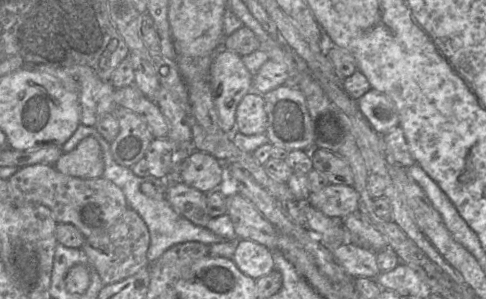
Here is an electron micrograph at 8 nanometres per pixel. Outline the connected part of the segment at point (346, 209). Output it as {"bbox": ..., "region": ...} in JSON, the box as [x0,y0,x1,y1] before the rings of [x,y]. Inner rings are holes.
{"bbox":[308,184,359,219],"region":[[[328,184],[315,193],[310,193],[308,203],[325,215],[333,219],[343,219],[347,215],[358,211],[359,195],[353,186]]]}

